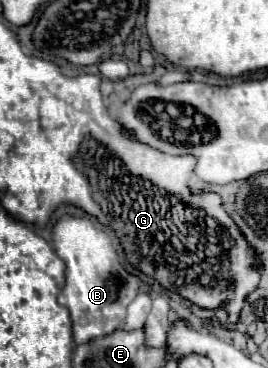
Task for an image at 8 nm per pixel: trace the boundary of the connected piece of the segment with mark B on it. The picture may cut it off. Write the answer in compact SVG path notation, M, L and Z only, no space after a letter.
M65 213L53 225L51 239L55 253L65 261L65 287L59 293L59 303L71 313L75 343L87 343L123 327L127 305L137 297L141 281L123 267L115 245L115 233L91 215L75 217Z

